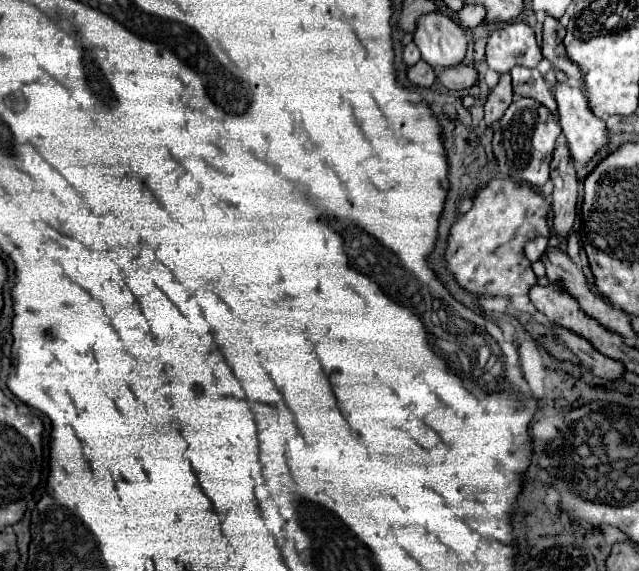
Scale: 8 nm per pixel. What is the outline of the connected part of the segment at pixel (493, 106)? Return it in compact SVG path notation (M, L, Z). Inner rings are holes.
M505 73L499 77L499 83L489 91L487 101L485 101L485 123L491 127L495 121L499 121L505 113L505 109L513 101L513 91L511 91L511 75Z

